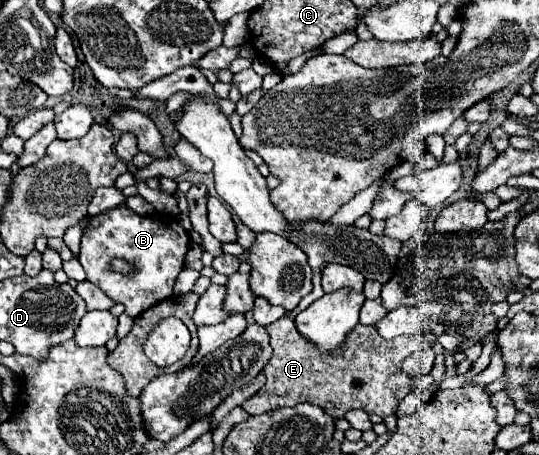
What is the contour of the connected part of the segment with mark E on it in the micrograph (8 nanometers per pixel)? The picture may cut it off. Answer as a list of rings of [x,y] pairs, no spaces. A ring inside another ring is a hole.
[[[282,317],[266,331],[270,335],[274,353],[264,367],[266,385],[242,405],[250,415],[262,415],[278,407],[294,407],[308,401],[312,405],[320,405],[334,419],[344,417],[350,409],[364,409],[368,415],[378,415],[384,419],[388,415],[394,415],[398,403],[410,393],[416,383],[414,377],[400,371],[402,359],[406,359],[414,351],[430,347],[430,343],[422,335],[396,337],[388,341],[380,337],[376,327],[356,325],[338,351],[320,353],[312,343],[304,341],[304,337],[296,331],[294,321],[288,317]]]

